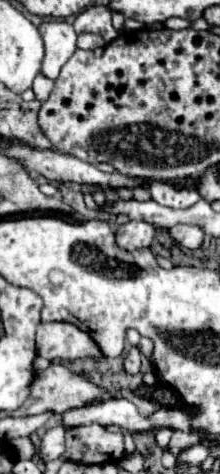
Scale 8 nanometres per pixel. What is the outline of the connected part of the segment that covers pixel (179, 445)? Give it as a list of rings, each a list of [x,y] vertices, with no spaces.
[[[175,430],[173,438],[171,438],[171,442],[169,442],[169,452],[171,452],[173,456],[179,456],[183,450],[187,450],[189,446],[195,446],[195,444],[199,444],[199,442],[201,442],[201,440],[199,440],[197,434],[185,434],[185,432],[177,432],[177,430]]]

